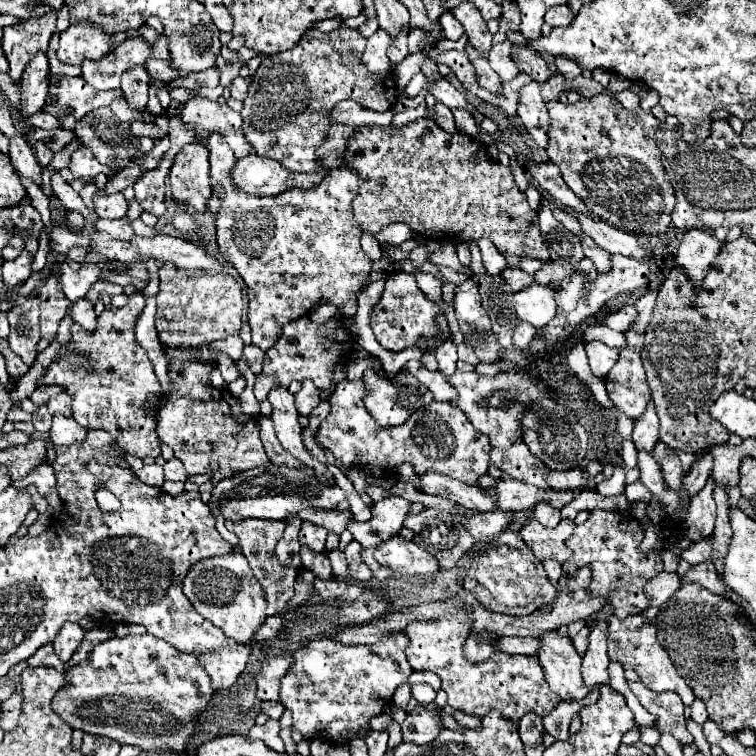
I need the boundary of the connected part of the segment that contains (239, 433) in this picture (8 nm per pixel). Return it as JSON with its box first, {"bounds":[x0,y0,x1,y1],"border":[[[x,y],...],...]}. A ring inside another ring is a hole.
{"bounds":[158,355,270,483],"border":[[[166,355],[166,359],[170,367],[170,389],[158,413],[158,437],[174,449],[174,459],[166,461],[164,465],[166,479],[186,483],[188,473],[198,475],[214,471],[212,481],[218,483],[238,471],[270,463],[260,441],[260,429],[256,425],[256,419],[242,413],[236,397],[208,385],[212,363],[190,359],[182,361],[170,355]],[[212,463],[218,463],[218,467],[212,469]]]}

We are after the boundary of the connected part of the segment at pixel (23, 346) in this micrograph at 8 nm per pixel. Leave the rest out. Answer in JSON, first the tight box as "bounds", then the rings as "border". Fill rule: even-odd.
{"bounds":[8,297,40,367],"border":[[[38,297],[32,299],[24,299],[18,305],[14,305],[8,311],[8,321],[10,321],[10,349],[22,357],[22,361],[26,361],[28,367],[32,367],[32,363],[36,361],[38,355],[38,341],[40,341],[40,327],[38,327]]]}

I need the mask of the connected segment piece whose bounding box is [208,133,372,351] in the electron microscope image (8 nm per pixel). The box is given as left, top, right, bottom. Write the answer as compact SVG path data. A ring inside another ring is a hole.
M212 133L208 137L210 145L210 175L214 183L224 189L224 199L220 211L214 219L216 225L216 243L228 265L232 265L248 287L250 313L248 323L252 327L252 343L260 349L270 349L276 345L282 335L282 325L296 321L310 313L310 309L324 301L334 303L344 311L344 317L356 313L356 291L360 283L370 275L372 261L360 247L362 229L354 221L352 215L352 199L358 195L358 173L348 167L332 169L330 175L314 189L288 189L278 197L256 197L250 193L242 193L234 187L232 169L236 165L234 153L226 145L226 139L220 133Z

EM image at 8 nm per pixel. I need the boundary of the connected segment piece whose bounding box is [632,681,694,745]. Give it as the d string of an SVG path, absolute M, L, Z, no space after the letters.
M632 683L632 691L638 697L638 701L642 703L642 707L646 711L650 711L652 715L660 717L658 719L658 729L672 733L682 745L692 743L692 735L686 729L686 721L684 721L684 707L682 707L682 699L676 693L654 693L650 689L646 689L646 685Z

